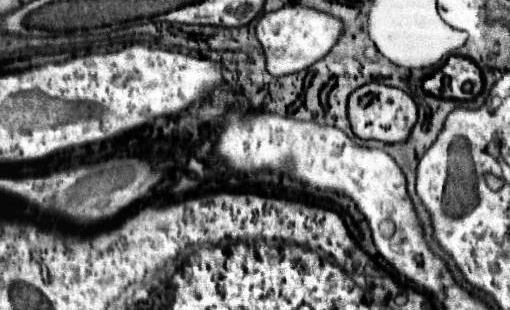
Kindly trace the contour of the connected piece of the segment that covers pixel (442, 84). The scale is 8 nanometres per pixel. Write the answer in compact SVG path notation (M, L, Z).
M448 57L442 69L438 69L432 77L424 79L426 93L442 99L470 101L480 95L484 87L482 73L478 65L468 57Z

